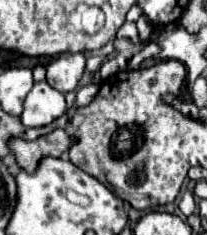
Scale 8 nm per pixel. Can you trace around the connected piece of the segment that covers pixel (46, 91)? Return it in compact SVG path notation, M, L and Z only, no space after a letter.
M35 82L23 106L25 108L21 114L21 122L33 128L51 124L55 118L63 116L67 110L65 96L59 90L51 88L47 82Z

